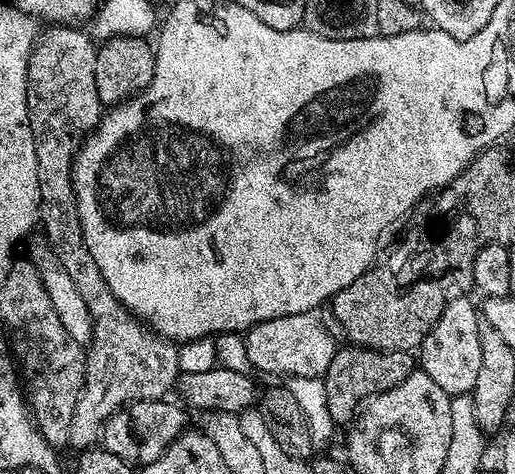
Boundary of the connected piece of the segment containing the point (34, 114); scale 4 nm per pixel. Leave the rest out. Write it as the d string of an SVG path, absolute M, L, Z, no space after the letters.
M61 24L56 28L49 28L46 34L44 31L43 37L34 45L27 72L27 112L35 140L35 160L41 193L39 222L40 225L45 225L43 236L48 239L55 256L59 256L59 264L63 264L67 276L71 276L75 288L79 288L79 293L87 304L87 312L91 312L93 317L93 341L89 343L85 356L85 383L75 406L75 417L71 420L69 437L70 447L93 448L102 441L107 423L118 410L125 409L132 402L164 399L168 395L165 393L172 386L174 389L178 385L179 371L182 367L180 368L181 358L177 355L178 347L162 334L156 334L149 329L119 301L115 292L111 292L107 280L103 280L103 272L99 272L99 264L95 264L95 256L91 256L85 243L77 197L73 191L73 157L77 155L77 150L89 137L89 133L101 123L103 107L99 100L99 88L95 88L97 46L94 39L81 30L84 29Z

